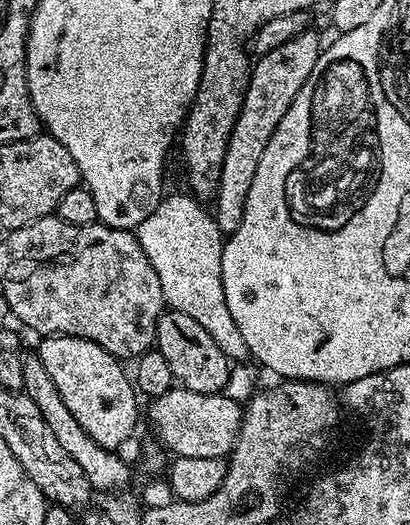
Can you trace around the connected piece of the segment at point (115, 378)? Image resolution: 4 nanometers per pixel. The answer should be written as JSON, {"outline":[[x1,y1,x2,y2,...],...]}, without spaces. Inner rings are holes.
{"outline":[[48,335,38,350,42,367,54,379,62,403,70,407,70,415,82,423,82,431,102,447,113,451,128,441,128,436,136,429,136,416,141,416,142,409,136,406,138,390,133,378,123,369,121,358,110,355,98,343,81,337,58,337]]}

